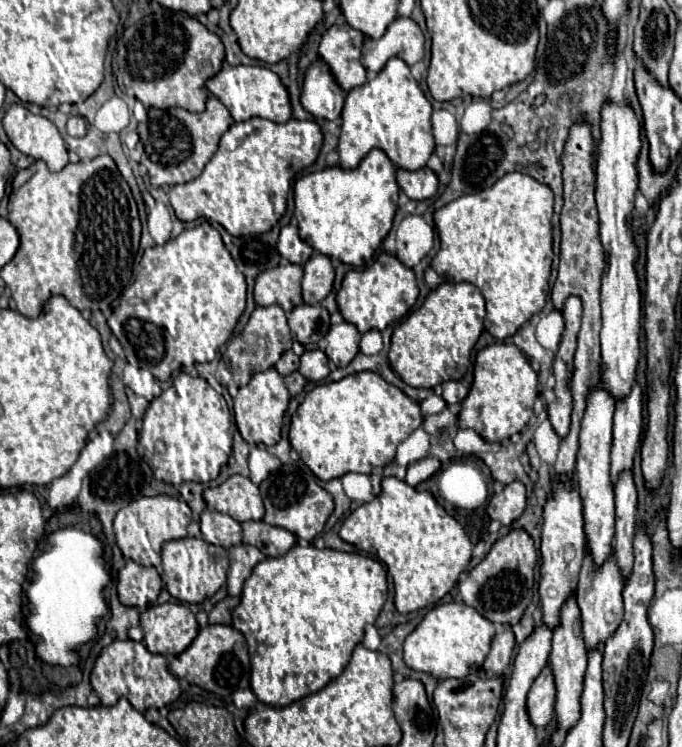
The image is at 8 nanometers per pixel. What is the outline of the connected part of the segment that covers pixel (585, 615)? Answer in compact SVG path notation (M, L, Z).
M587 545L583 567L579 573L579 583L577 583L577 605L581 609L583 637L585 637L587 649L593 649L593 645L597 645L597 641L601 641L601 645L603 645L605 637L609 637L609 633L613 633L613 629L617 629L617 625L621 623L621 617L623 617L621 591L623 591L623 577L619 573L615 553L611 553L603 565L597 565L593 561L591 549Z

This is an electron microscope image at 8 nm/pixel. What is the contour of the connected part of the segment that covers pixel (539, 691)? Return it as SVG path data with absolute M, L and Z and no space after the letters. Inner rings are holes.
M547 665L539 677L535 679L529 695L527 695L527 711L531 717L531 723L537 729L543 729L555 715L555 697L557 697L557 687L555 687L555 677L551 667Z

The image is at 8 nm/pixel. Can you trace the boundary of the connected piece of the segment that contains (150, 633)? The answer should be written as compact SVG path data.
M181 603L151 605L141 613L145 647L161 653L169 661L183 653L199 633L199 625L189 607Z

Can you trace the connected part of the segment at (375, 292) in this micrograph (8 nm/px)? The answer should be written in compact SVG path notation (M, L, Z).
M381 253L373 265L365 269L355 269L349 271L343 279L343 285L337 293L337 305L347 323L353 323L359 333L367 333L371 329L383 331L387 325L403 319L409 309L415 305L419 295L417 279L413 271L401 261L397 261L395 255Z

